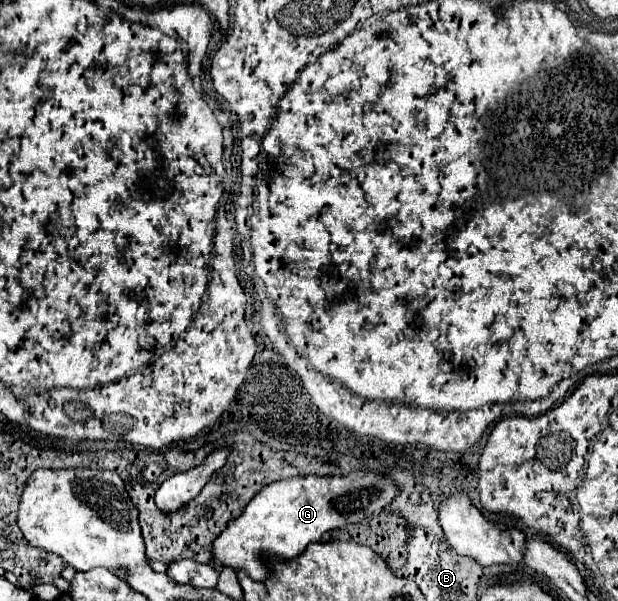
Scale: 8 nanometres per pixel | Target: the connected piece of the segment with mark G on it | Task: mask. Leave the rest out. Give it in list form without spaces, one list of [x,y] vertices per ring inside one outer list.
[[[353,471],[347,475],[303,475],[273,481],[263,487],[241,517],[229,521],[227,529],[213,543],[213,563],[245,569],[251,579],[265,581],[269,567],[263,555],[293,559],[305,551],[311,541],[321,541],[323,533],[345,525],[361,523],[363,519],[381,513],[397,497],[399,485],[391,477],[373,471]]]

